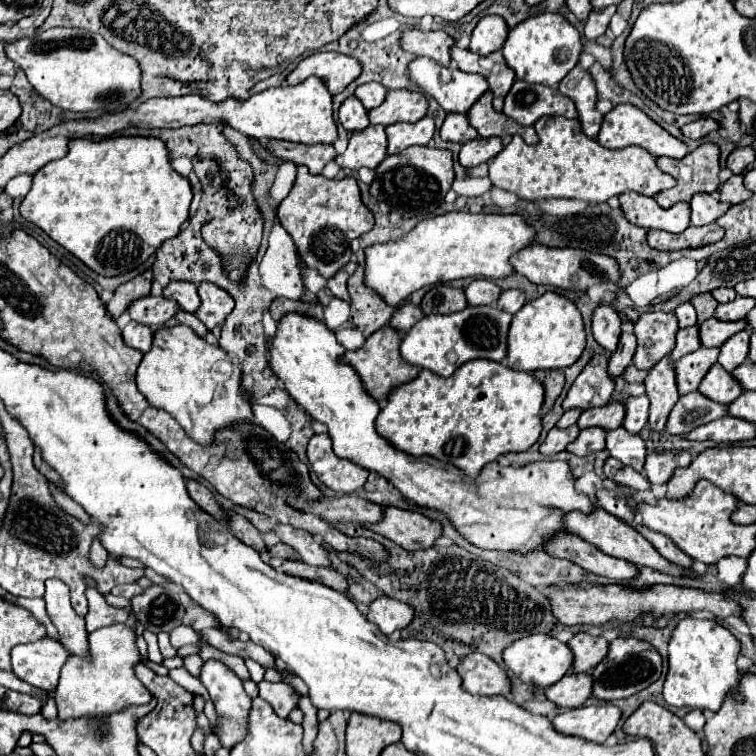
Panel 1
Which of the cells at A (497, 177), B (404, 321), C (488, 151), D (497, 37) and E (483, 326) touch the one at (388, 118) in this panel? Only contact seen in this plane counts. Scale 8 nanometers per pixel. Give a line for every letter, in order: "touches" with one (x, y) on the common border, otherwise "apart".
A: apart
B: apart
C: apart
D: apart
E: apart

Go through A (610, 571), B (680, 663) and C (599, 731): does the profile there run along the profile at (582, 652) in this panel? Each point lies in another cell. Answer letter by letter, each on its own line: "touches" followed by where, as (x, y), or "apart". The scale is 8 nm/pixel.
A: apart
B: apart
C: apart

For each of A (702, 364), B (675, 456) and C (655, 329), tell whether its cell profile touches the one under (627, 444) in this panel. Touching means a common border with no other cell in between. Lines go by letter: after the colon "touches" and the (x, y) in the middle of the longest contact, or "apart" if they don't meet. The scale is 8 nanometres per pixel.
A: apart
B: touches (644, 461)
C: apart

